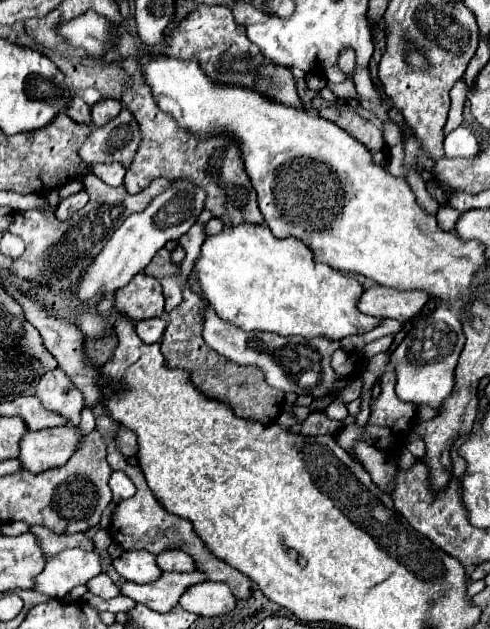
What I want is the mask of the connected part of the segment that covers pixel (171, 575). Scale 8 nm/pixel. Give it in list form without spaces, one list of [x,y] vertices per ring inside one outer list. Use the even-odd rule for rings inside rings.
[[[200,570],[194,572],[166,572],[160,576],[158,582],[150,582],[150,584],[132,584],[126,582],[122,586],[122,594],[146,604],[148,608],[156,610],[156,612],[168,612],[172,610],[178,600],[180,594],[184,594],[184,590],[188,590],[188,586],[196,584],[196,582],[206,582],[206,574]]]

